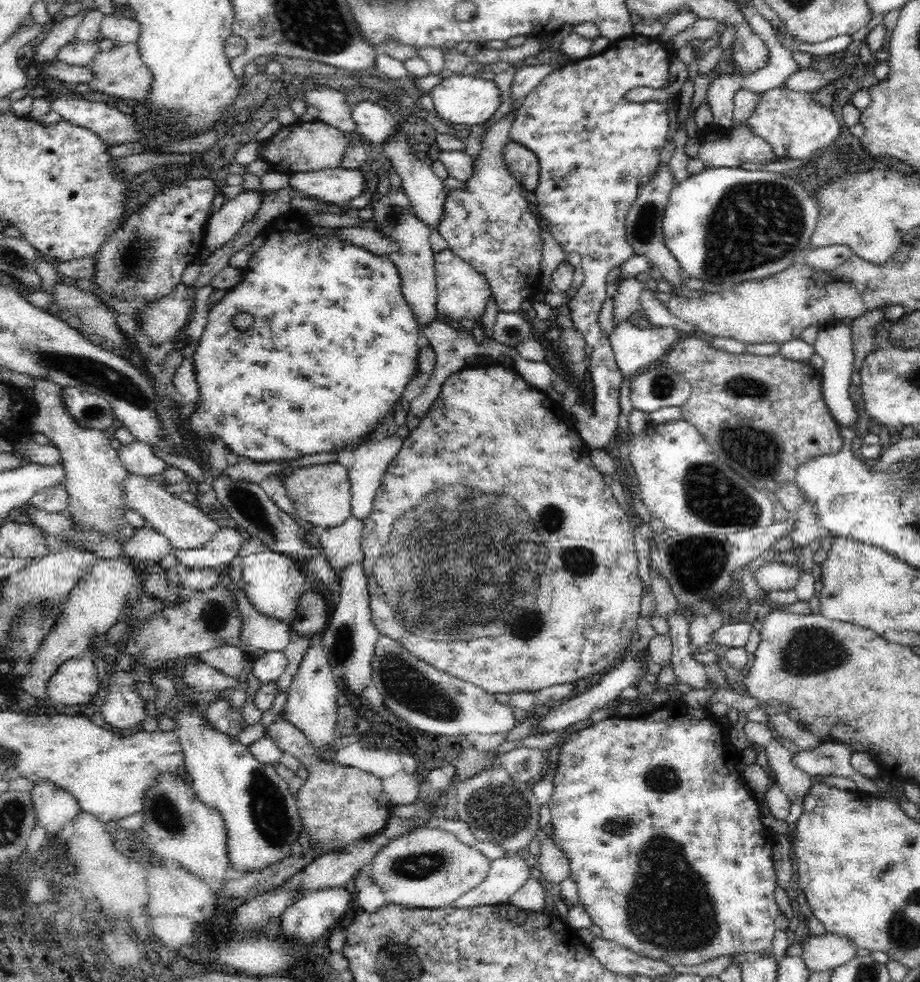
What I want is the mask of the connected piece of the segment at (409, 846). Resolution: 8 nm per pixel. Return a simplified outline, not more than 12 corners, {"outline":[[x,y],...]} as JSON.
{"outline":[[438,828],[394,836],[370,862],[386,906],[434,910],[491,860]]}

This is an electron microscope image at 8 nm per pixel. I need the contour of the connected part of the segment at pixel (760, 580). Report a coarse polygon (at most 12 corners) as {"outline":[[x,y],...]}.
{"outline":[[772,560],[751,568],[765,592],[791,590],[798,569]]}

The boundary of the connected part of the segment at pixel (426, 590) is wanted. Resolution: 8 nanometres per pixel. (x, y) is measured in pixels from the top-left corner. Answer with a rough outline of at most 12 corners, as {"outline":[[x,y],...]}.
{"outline":[[444,381],[363,520],[370,616],[490,695],[604,673],[644,590],[572,419]]}

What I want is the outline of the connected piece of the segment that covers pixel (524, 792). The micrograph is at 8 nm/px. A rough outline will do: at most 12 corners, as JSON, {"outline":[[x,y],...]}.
{"outline":[[504,768],[455,784],[458,820],[504,856],[539,830],[530,784]]}

